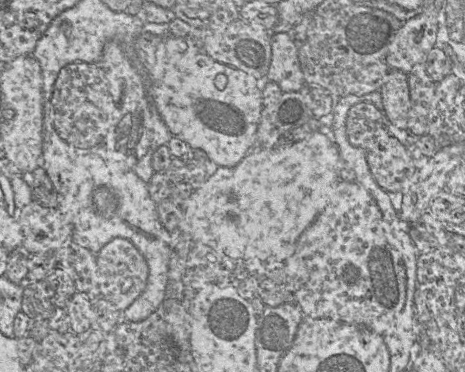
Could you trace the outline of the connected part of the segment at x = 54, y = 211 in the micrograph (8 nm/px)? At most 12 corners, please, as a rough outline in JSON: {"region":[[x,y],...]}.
{"region":[[34,199],[19,218],[21,250],[53,253],[72,241],[57,206]]}

